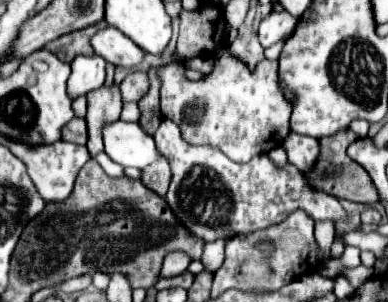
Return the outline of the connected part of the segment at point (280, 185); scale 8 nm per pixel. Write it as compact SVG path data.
M162 119L154 133L154 141L160 155L164 155L172 167L172 183L166 193L166 201L180 223L204 241L236 237L282 223L298 209L306 211L314 221L338 223L348 219L348 211L338 199L310 189L302 171L290 163L276 167L266 153L256 155L250 163L234 163L216 147L186 143L178 125L170 119Z

